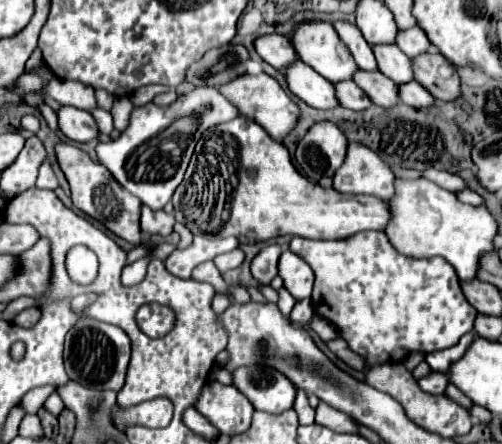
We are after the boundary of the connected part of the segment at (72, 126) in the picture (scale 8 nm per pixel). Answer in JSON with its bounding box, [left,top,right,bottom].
[56,107,98,141]

